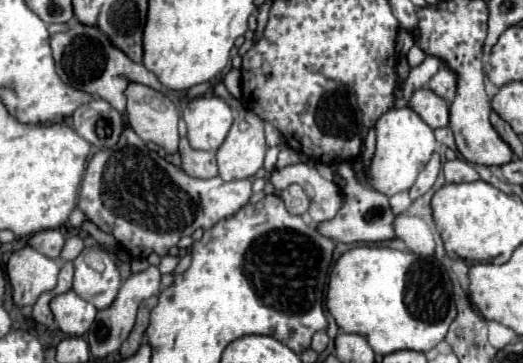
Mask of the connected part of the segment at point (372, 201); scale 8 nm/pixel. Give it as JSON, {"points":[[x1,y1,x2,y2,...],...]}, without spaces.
{"points":[[339,163,335,167,335,171,347,181,345,187,343,187,343,207,341,211,329,219,329,223,321,223,317,225,317,231,329,239,335,239,335,241,341,241,341,243,357,243,357,241,363,241,363,243,377,243,377,241,387,241,387,239,393,239,395,233,393,233,393,211,389,207,389,199,387,195,371,189,369,185,361,183,351,165,349,163]]}

